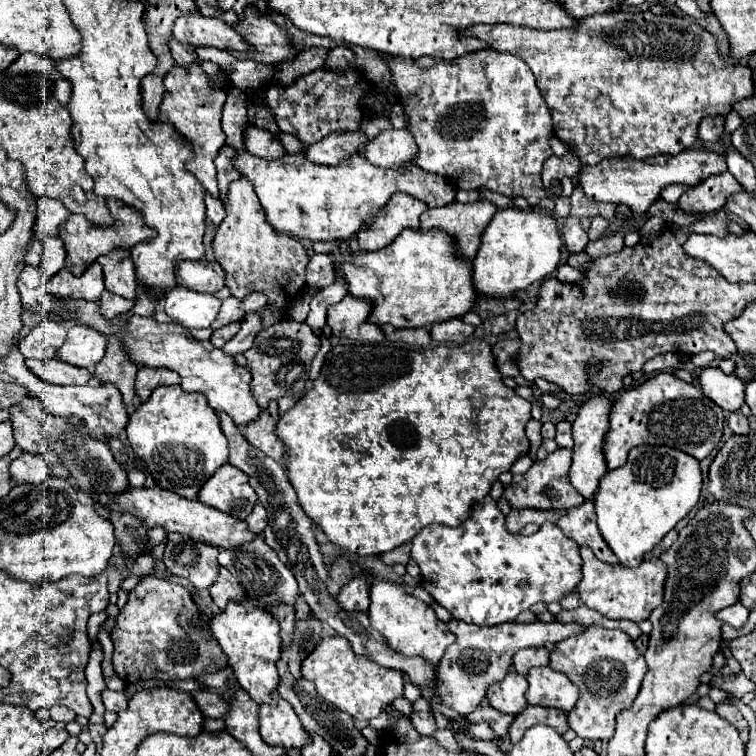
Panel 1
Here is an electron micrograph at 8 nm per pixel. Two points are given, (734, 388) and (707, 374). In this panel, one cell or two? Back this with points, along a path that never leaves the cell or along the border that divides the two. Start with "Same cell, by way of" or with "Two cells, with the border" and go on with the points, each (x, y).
Same cell, by way of (721, 382)

